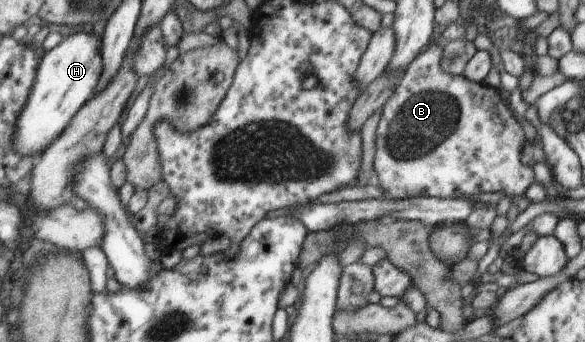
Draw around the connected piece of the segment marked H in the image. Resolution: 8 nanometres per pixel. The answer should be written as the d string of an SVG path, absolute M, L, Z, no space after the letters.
M75 33L47 52L33 96L21 114L21 124L17 126L17 152L23 156L44 155L64 135L69 124L84 110L85 104L93 99L104 72L104 38L94 33Z

